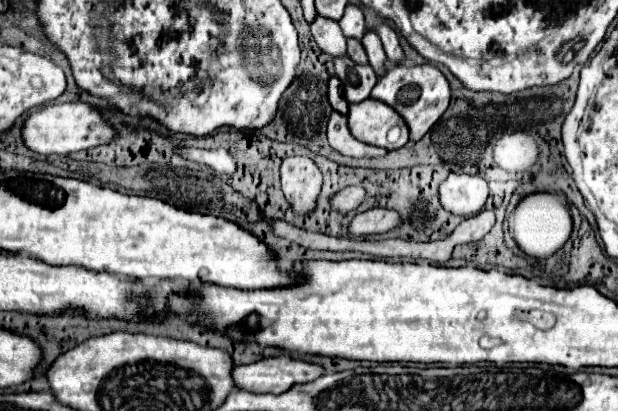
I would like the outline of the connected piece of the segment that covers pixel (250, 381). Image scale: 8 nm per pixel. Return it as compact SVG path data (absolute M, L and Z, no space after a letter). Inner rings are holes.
M272 356L232 368L232 380L236 388L254 394L264 394L264 392L282 394L292 384L312 382L322 374L324 370L320 366L294 360L290 356Z

